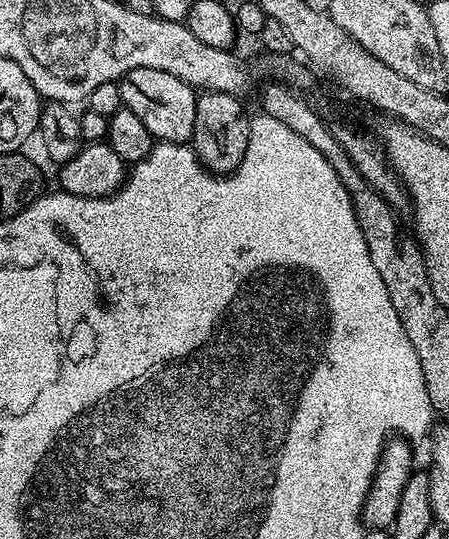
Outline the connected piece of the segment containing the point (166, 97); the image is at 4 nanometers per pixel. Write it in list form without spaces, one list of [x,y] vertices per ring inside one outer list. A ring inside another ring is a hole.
[[[138,67],[134,71],[130,71],[125,77],[120,78],[118,84],[120,86],[123,108],[134,111],[134,115],[138,115],[138,119],[142,119],[142,124],[146,126],[146,131],[150,131],[153,139],[157,142],[191,142],[198,96],[197,90],[193,89],[191,85],[186,84],[182,79],[178,79],[174,75],[166,75],[166,71],[154,71],[150,67]]]

